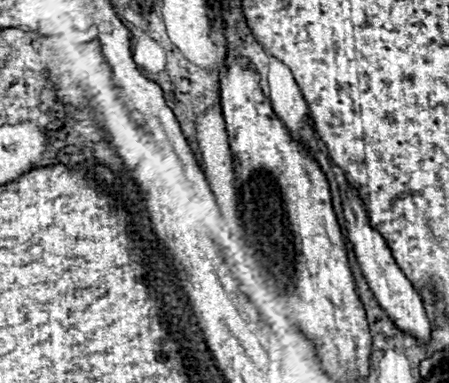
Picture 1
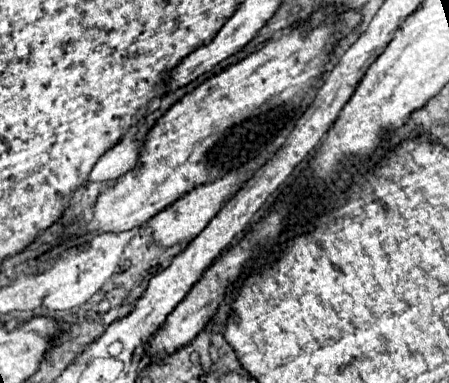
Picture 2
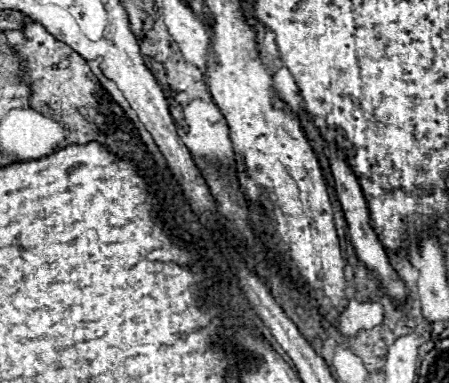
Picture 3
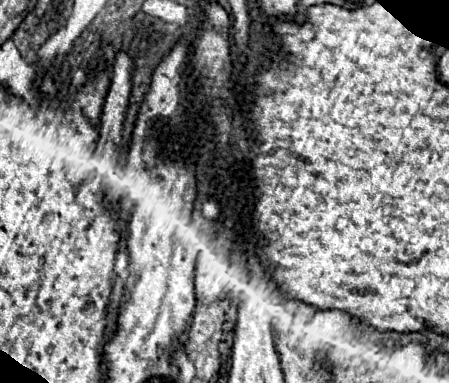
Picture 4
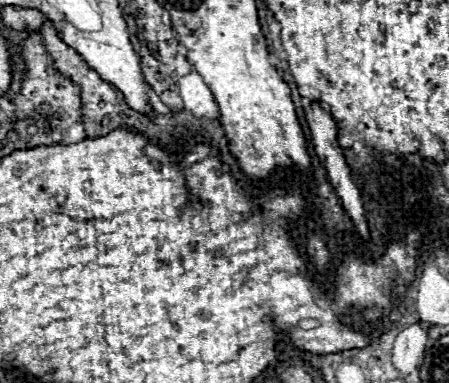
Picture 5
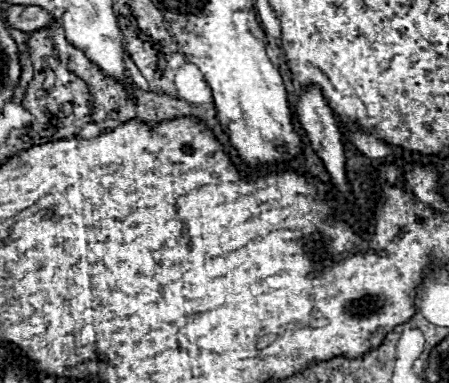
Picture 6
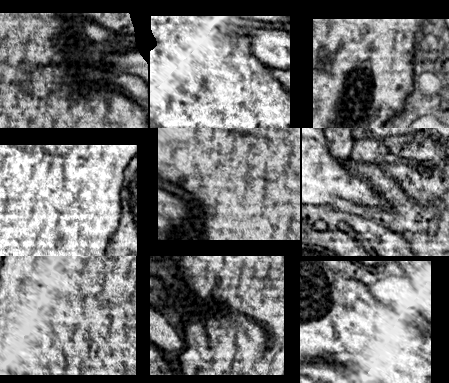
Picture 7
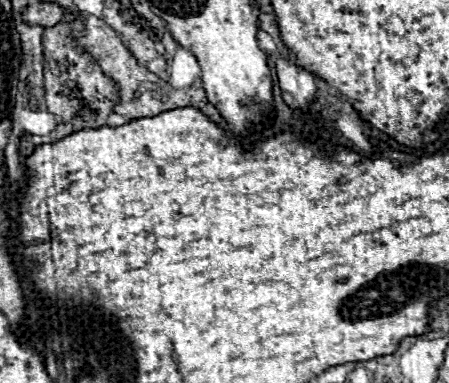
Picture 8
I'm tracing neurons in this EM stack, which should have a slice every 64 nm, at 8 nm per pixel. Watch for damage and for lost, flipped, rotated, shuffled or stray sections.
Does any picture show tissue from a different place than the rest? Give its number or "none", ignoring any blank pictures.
none

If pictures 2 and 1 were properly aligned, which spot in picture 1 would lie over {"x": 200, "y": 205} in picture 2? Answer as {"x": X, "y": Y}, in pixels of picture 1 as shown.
{"x": 215, "y": 157}

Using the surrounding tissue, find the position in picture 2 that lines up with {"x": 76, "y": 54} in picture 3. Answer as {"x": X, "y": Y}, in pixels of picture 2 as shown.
{"x": 142, "y": 376}

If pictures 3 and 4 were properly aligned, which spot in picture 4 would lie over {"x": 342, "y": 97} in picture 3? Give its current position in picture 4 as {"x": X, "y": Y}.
{"x": 83, "y": 215}

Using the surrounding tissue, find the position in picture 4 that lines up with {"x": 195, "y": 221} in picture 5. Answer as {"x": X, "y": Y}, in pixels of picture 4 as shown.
{"x": 257, "y": 178}

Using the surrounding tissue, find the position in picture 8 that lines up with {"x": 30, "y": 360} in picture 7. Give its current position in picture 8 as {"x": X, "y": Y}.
{"x": 140, "y": 177}

